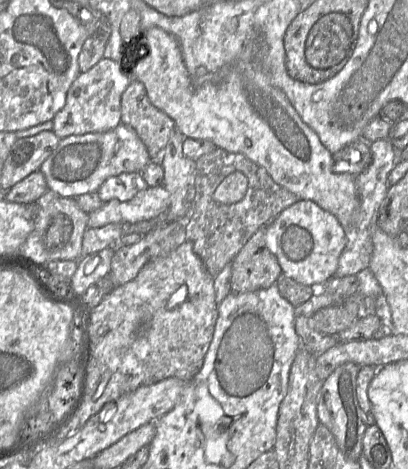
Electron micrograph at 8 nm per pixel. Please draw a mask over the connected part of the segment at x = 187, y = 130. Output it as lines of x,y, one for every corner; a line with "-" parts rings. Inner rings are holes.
151,27
143,30
138,40
141,43
134,51
134,55
138,55
130,63
133,66
131,77
144,85
150,102
174,121
178,132
185,138
208,140
217,148
246,156
263,167
277,184
296,194
300,200
315,202
334,215
343,228
349,225
353,213
359,207
356,175
336,173
333,170
333,154
302,121
285,94
262,71
248,63
235,62
219,72
218,81
207,81
194,86
175,37
158,27

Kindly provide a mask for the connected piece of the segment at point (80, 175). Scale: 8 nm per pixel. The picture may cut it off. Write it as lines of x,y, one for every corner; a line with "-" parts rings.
120,124
113,130
103,133
87,133
62,138
57,148
42,163
39,171
43,173
50,192
62,197
76,197
97,192
103,182
111,176
130,172
141,173
151,161
146,146
137,134
126,125

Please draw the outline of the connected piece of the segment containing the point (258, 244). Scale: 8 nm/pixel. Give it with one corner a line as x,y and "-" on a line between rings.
265,227
251,236
233,258
231,265
231,292
233,293
269,288
283,274
276,256
266,245

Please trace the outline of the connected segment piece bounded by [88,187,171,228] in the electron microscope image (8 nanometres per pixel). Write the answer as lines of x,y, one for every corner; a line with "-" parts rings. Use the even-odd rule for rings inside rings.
148,187
128,201
113,199
88,213
88,228
153,219
168,210
170,201
170,193
164,187

